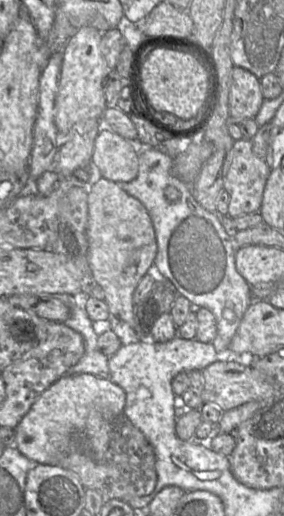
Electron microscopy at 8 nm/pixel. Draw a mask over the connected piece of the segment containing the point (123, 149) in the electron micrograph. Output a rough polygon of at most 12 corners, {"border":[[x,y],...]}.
{"border":[[103,126],[91,164],[104,179],[130,182],[138,153]]}

